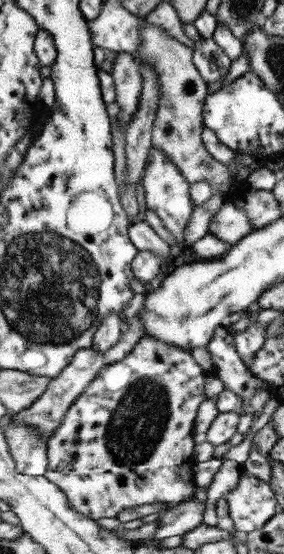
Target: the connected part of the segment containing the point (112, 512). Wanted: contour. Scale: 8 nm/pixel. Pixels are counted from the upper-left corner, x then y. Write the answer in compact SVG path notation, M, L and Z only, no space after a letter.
M144 335L122 361L103 367L74 401L60 427L47 441L50 466L45 476L65 491L73 508L95 520L117 517L125 509L153 503L167 503L164 513L184 501L196 499L190 469L196 445L192 435L198 409L206 399L205 377L190 349Z

